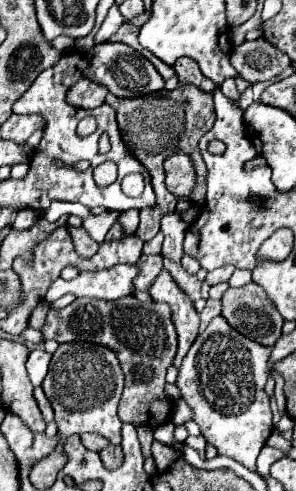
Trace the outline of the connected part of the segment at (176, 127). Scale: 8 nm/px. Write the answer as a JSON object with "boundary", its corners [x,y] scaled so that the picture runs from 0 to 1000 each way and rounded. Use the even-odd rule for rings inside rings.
{"boundary":[[[625,169],[584,185],[544,181],[530,189],[503,189],[483,198],[456,198],[456,202],[409,202],[389,193],[361,193],[355,210],[368,210],[389,226],[395,226],[395,251],[402,251],[402,267],[409,279],[429,295],[429,303],[449,312],[449,320],[503,348],[510,356],[510,373],[530,397],[530,413],[517,426],[490,426],[476,430],[476,454],[456,470],[456,479],[483,491],[503,491],[530,479],[537,470],[537,446],[557,434],[584,434],[591,418],[605,409],[598,397],[584,397],[564,377],[557,377],[557,348],[551,348],[551,332],[571,316],[591,312],[632,312],[652,328],[659,340],[659,381],[645,393],[652,413],[686,413],[693,409],[693,332],[679,324],[672,312],[672,283],[720,259],[726,251],[726,222],[720,222],[720,193],[679,185],[672,177]]]}

